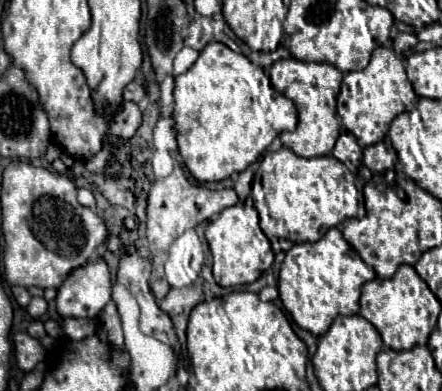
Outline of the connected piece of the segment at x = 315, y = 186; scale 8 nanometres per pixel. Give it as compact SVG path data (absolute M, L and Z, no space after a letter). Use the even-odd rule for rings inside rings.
M281 148L279 152L267 152L259 164L251 189L261 230L267 238L285 236L285 240L293 244L317 242L321 236L325 236L329 228L339 226L343 220L364 217L366 210L363 195L355 186L355 179L355 176L333 156L301 158L289 148ZM265 200L269 200L269 206Z

